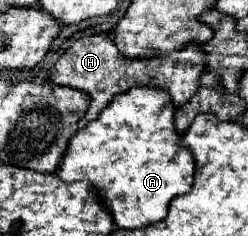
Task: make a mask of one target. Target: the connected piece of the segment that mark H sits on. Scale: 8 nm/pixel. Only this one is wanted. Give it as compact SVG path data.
M97 34L97 36L83 36L75 40L51 68L49 80L53 84L71 86L87 92L91 98L91 104L89 104L87 116L83 116L83 122L91 122L113 100L113 96L127 92L135 84L167 90L171 100L175 102L175 108L179 108L195 94L199 86L199 76L203 70L205 70L205 54L199 48L199 44L189 44L179 52L169 52L159 58L129 60L119 54L115 42L107 34Z

